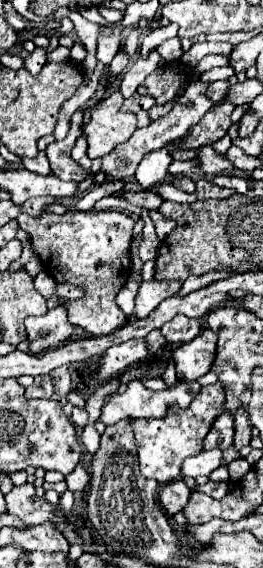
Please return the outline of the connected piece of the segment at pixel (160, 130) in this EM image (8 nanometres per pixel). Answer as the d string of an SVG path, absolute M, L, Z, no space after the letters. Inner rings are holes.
M193 80L187 90L181 94L181 98L175 102L173 110L155 120L153 124L149 124L147 128L141 128L135 132L135 136L131 136L131 140L127 140L127 144L119 144L119 148L115 148L115 152L109 152L107 156L101 158L101 172L107 176L107 178L131 178L135 174L135 168L137 164L141 162L141 158L153 150L159 150L163 148L165 144L169 144L171 140L179 140L187 134L189 128L193 128L199 118L213 106L213 102L209 100L207 96L207 88L209 84L207 82L201 82L201 80Z

